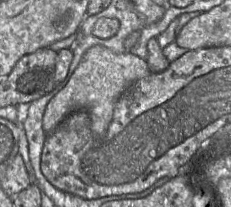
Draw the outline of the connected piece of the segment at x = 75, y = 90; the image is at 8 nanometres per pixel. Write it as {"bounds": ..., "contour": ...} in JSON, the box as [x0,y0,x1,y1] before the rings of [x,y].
{"bounds":[43,45,150,136],"contour":[[[102,45],[90,47],[83,54],[67,84],[48,103],[43,115],[43,130],[46,134],[50,134],[68,115],[84,110],[90,116],[93,134],[104,136],[112,121],[114,107],[119,97],[132,83],[150,73],[146,60],[130,52],[116,54]]]}

